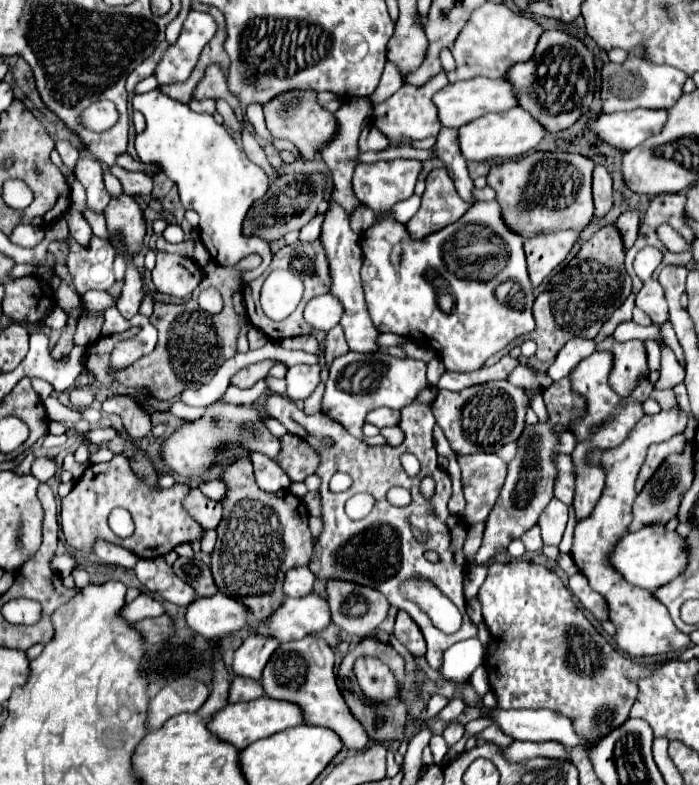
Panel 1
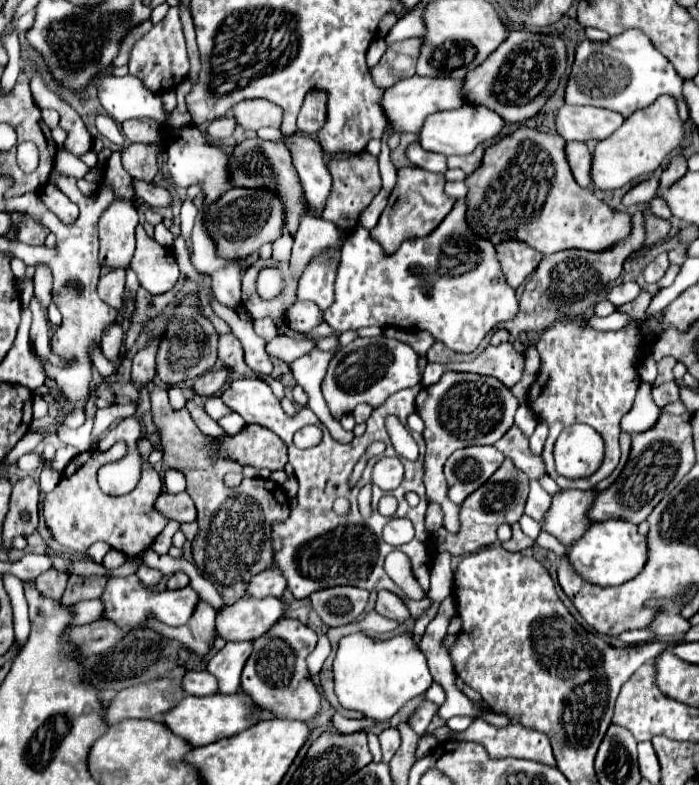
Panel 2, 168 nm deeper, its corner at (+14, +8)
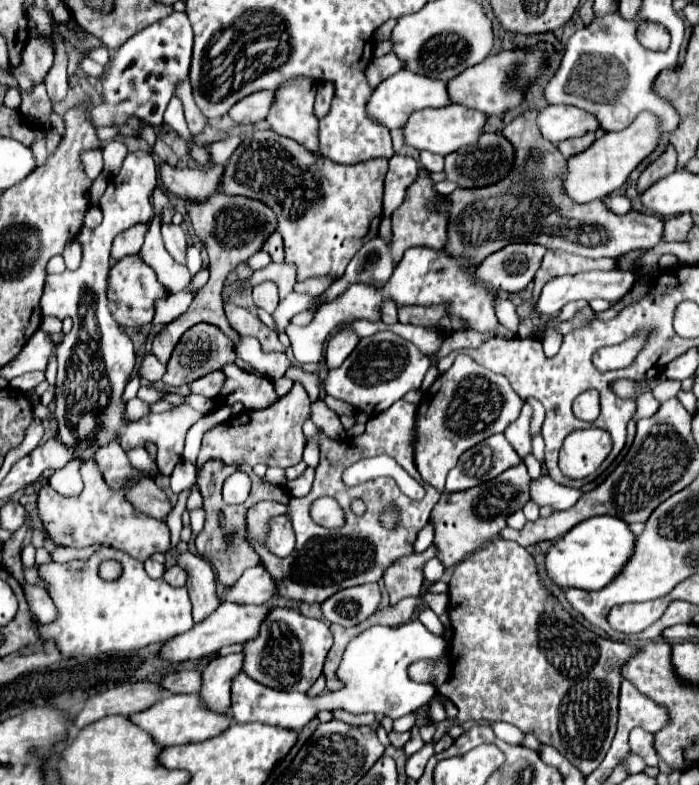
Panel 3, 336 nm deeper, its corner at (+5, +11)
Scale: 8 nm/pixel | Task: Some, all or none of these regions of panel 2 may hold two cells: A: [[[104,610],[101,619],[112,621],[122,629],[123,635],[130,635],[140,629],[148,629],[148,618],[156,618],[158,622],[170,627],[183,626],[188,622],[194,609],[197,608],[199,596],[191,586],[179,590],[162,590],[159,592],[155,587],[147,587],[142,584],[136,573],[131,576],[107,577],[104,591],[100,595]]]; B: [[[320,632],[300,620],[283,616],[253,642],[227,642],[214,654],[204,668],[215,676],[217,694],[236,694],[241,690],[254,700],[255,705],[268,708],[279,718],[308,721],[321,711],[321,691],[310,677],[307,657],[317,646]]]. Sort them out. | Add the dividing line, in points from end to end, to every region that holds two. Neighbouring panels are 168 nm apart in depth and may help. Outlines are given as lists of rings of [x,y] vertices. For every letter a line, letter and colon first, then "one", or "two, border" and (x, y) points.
A: one
B: two, border (253, 642), (252, 650), (241, 669), (240, 689)

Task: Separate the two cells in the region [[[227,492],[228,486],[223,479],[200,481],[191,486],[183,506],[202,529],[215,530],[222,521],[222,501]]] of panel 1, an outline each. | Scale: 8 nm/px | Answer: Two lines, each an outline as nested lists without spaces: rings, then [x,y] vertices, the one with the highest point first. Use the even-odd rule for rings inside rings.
[[[223,479],[200,481],[197,486],[207,498],[215,501],[225,500],[228,492],[228,486]]]
[[[197,485],[191,486],[191,491],[183,500],[183,506],[188,511],[189,516],[192,516],[205,531],[217,529],[222,521],[222,501],[207,498]]]

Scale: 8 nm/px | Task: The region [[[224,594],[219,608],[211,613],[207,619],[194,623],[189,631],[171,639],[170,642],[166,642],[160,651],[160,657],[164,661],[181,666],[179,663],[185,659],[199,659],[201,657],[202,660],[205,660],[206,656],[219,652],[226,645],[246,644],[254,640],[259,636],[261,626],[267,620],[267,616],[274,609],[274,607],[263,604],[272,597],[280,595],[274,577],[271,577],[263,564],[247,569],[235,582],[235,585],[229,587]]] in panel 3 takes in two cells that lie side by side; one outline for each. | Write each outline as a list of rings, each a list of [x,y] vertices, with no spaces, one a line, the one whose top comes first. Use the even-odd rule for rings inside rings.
[[[263,564],[247,569],[224,594],[223,601],[253,605],[264,604],[280,595],[274,577]]]
[[[222,601],[219,608],[211,613],[207,619],[194,623],[189,631],[171,639],[170,642],[166,642],[160,651],[160,657],[170,664],[181,666],[179,663],[185,659],[199,659],[201,657],[202,660],[205,660],[206,656],[219,652],[226,645],[246,644],[259,636],[261,626],[273,609],[274,607],[263,604],[253,605]]]

